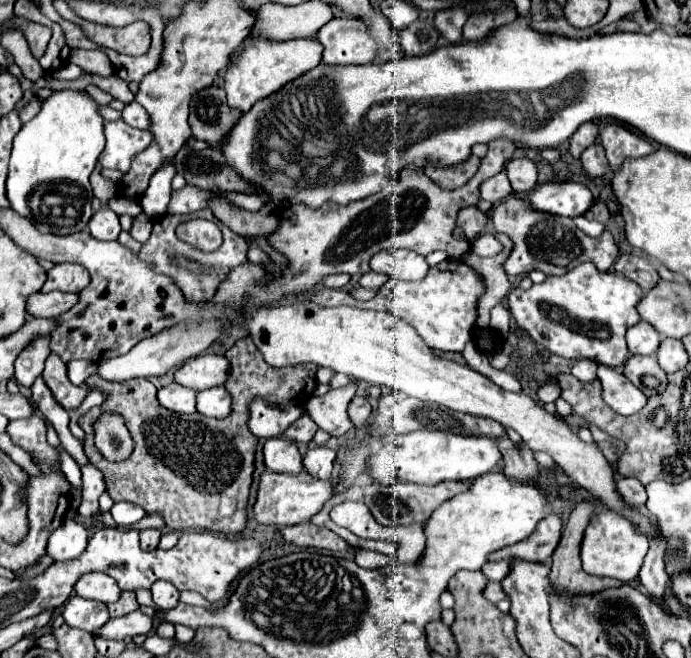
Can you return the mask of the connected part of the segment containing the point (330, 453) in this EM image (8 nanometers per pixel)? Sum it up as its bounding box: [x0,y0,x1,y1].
[303,445,335,477]

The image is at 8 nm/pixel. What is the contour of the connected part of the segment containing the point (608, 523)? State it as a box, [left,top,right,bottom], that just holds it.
[581,511,649,581]

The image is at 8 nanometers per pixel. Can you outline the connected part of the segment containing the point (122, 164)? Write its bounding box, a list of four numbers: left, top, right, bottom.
[99,119,153,173]

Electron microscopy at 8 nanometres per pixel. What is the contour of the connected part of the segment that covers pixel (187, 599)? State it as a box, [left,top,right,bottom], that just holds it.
[179,591,214,611]

